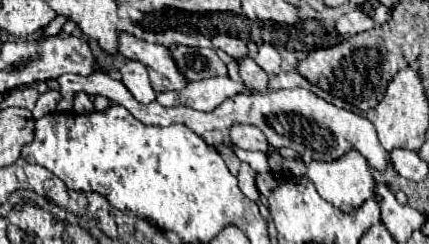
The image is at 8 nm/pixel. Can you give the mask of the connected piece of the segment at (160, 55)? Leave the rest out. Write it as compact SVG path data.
M120 32L120 54L128 60L142 62L148 68L150 82L156 94L168 90L182 90L188 84L188 78L176 68L170 50L164 46L148 44L144 40L138 40L136 36Z

